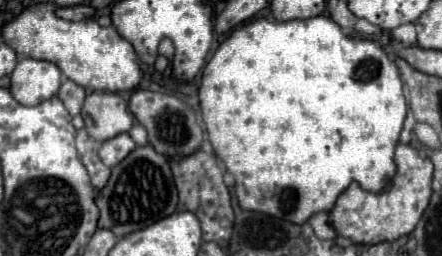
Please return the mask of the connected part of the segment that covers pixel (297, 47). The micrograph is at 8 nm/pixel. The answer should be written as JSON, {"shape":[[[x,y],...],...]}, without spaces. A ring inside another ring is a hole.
{"shape":[[[315,16],[309,20],[287,20],[287,22],[269,22],[267,18],[259,18],[235,28],[231,36],[221,42],[221,46],[217,48],[217,52],[203,70],[201,88],[199,88],[199,106],[215,156],[223,160],[227,172],[235,176],[237,190],[245,190],[243,194],[237,194],[241,208],[259,210],[275,218],[293,218],[295,224],[305,224],[315,212],[329,212],[337,196],[351,182],[357,182],[363,190],[369,192],[379,192],[389,184],[391,176],[395,174],[393,152],[399,142],[399,132],[403,128],[407,104],[401,94],[401,78],[395,62],[385,52],[385,74],[381,74],[381,60],[383,60],[383,48],[377,42],[369,38],[347,36],[341,30],[341,26],[333,22],[329,16]]]}

